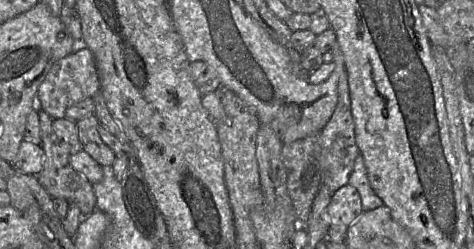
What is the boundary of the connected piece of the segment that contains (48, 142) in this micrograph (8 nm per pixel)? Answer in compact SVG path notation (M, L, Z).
M38 106L37 109L40 120L41 145L44 151L43 167L37 176L38 181L52 198L62 198L67 200L68 204L76 204L80 208L82 216L87 217L96 210L96 196L93 185L84 175L72 168L70 154L53 130L53 118Z

